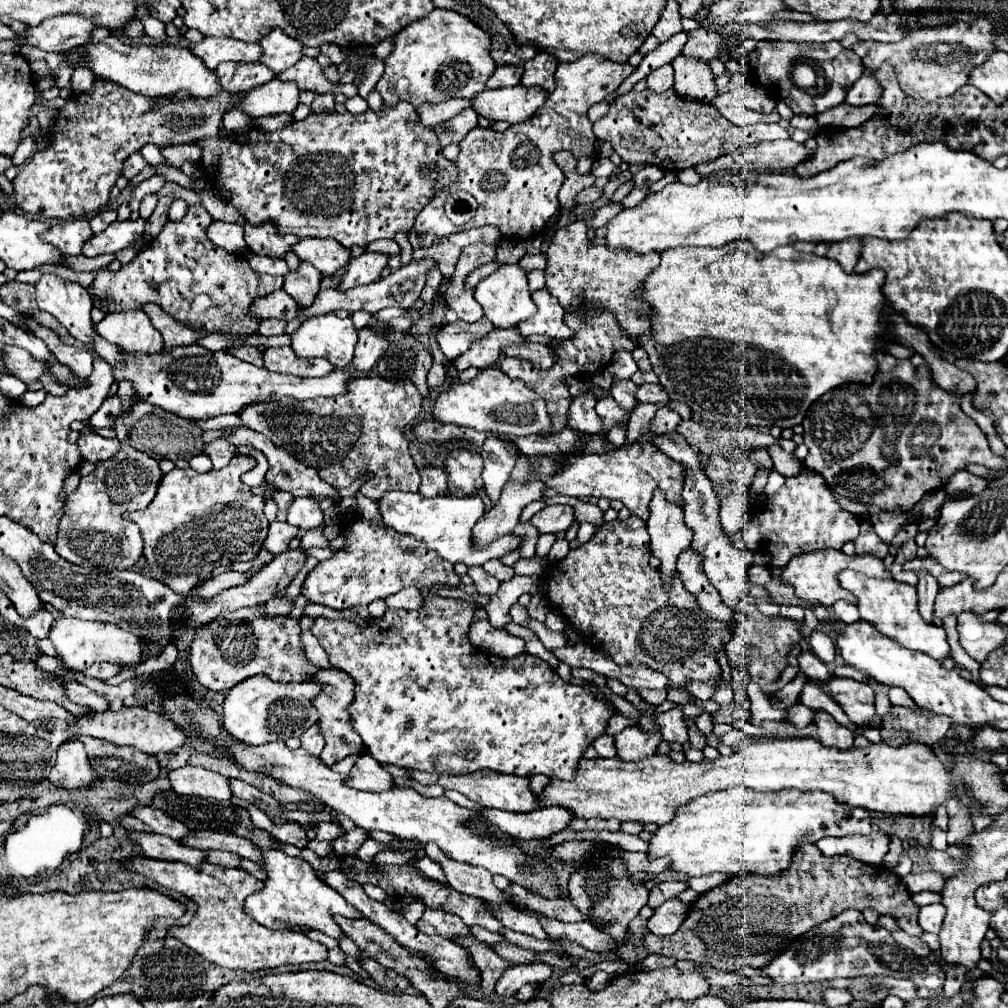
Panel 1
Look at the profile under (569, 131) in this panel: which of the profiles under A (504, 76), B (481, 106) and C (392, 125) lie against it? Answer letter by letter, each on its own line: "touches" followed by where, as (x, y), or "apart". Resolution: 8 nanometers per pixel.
A: apart
B: touches (532, 114)
C: touches (456, 171)

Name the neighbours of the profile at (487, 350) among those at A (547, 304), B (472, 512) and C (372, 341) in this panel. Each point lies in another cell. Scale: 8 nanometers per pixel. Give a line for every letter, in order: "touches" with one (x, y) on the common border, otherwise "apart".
A: touches (520, 332)
B: apart
C: apart

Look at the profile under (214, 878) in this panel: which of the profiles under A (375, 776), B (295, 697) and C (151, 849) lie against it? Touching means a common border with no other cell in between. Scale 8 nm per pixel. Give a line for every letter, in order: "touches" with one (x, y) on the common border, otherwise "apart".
A: apart
B: apart
C: touches (174, 860)

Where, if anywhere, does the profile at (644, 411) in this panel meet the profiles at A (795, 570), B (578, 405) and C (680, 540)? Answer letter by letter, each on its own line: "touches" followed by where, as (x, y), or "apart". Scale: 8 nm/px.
A: apart
B: apart
C: apart

